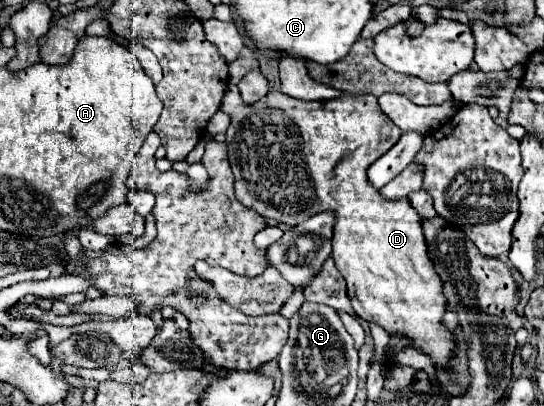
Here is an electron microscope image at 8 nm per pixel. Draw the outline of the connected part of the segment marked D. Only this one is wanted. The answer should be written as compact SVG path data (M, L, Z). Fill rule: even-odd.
M230 83L220 109L232 117L226 131L226 145L236 177L234 189L238 201L272 219L280 219L282 215L312 217L320 211L332 209L336 213L332 259L348 283L354 313L368 323L380 325L388 335L402 335L410 339L410 347L430 355L436 369L450 371L456 335L444 327L448 301L442 293L442 279L434 271L428 257L426 239L422 235L422 219L418 213L414 213L408 199L382 199L382 195L378 195L378 191L366 179L366 169L400 139L398 127L394 127L394 123L382 113L376 97L342 95L340 99L332 99L328 103L298 101L272 89L266 95L266 107L262 107L262 99L254 105L244 105L238 87Z

